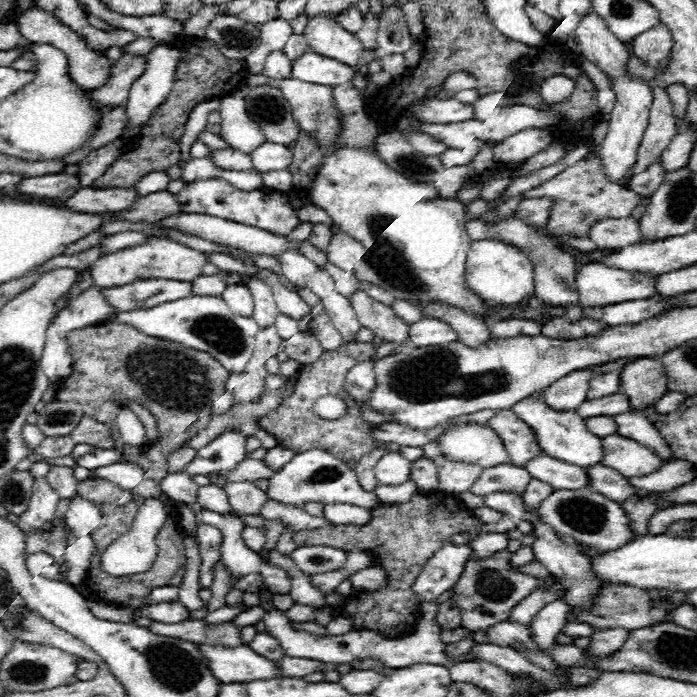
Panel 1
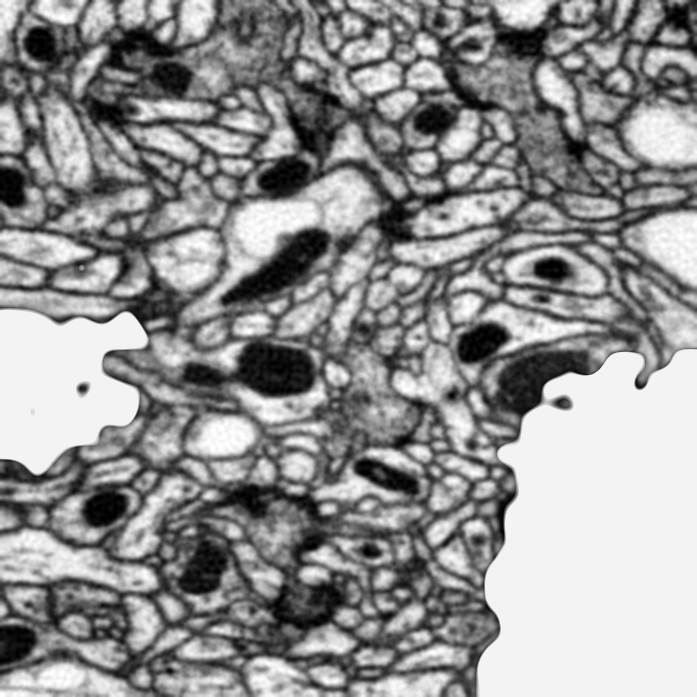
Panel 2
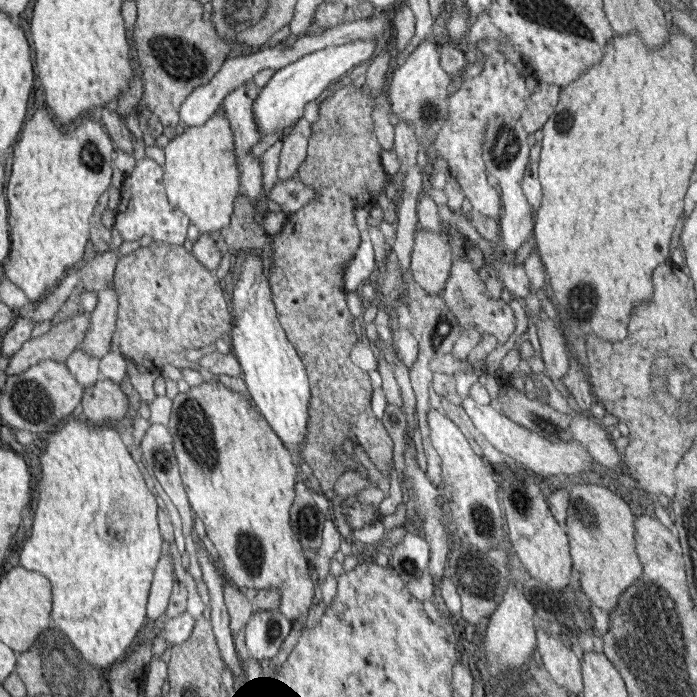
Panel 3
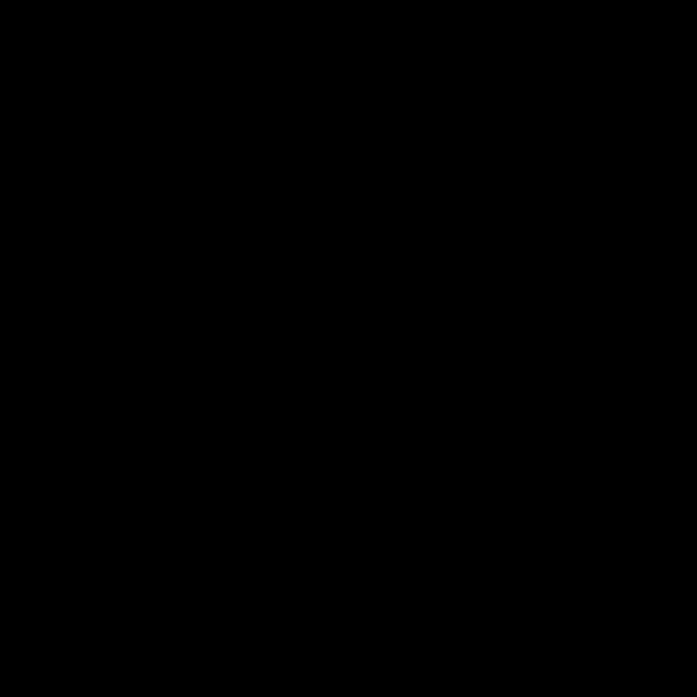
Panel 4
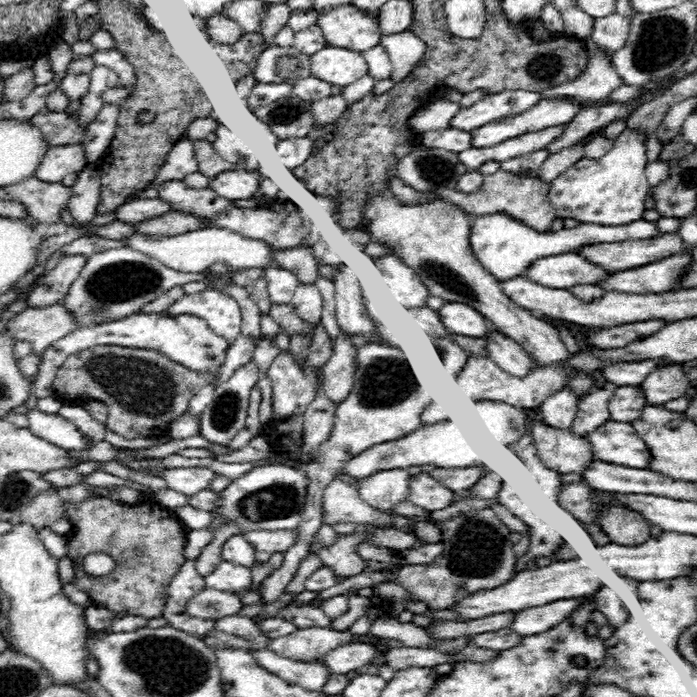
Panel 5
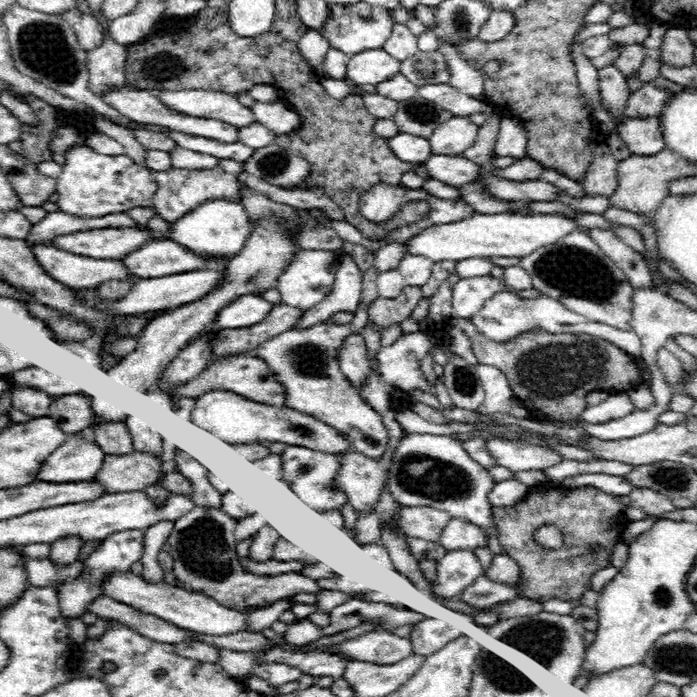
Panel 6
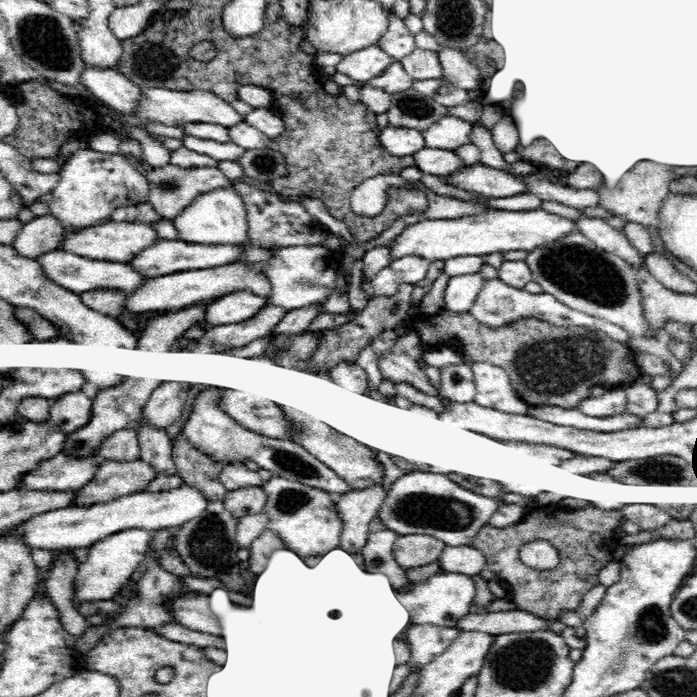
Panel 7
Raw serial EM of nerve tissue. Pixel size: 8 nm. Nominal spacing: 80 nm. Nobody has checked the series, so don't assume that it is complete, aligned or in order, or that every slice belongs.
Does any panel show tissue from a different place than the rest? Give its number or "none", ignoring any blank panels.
3

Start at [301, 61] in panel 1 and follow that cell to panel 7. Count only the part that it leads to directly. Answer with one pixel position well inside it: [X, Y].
[365, 65]

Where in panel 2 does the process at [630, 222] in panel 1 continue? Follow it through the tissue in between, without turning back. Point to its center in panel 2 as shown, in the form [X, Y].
[95, 203]

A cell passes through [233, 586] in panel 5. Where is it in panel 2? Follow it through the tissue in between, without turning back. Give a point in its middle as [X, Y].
[453, 558]

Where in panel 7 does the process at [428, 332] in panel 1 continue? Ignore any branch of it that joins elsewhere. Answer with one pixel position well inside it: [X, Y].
[235, 308]

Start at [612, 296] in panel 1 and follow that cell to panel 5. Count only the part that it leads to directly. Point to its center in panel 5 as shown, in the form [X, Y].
[561, 272]

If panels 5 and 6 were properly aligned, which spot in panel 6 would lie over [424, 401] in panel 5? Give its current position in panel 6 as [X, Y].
[268, 379]

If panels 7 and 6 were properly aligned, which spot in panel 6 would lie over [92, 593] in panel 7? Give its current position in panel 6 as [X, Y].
[89, 590]

